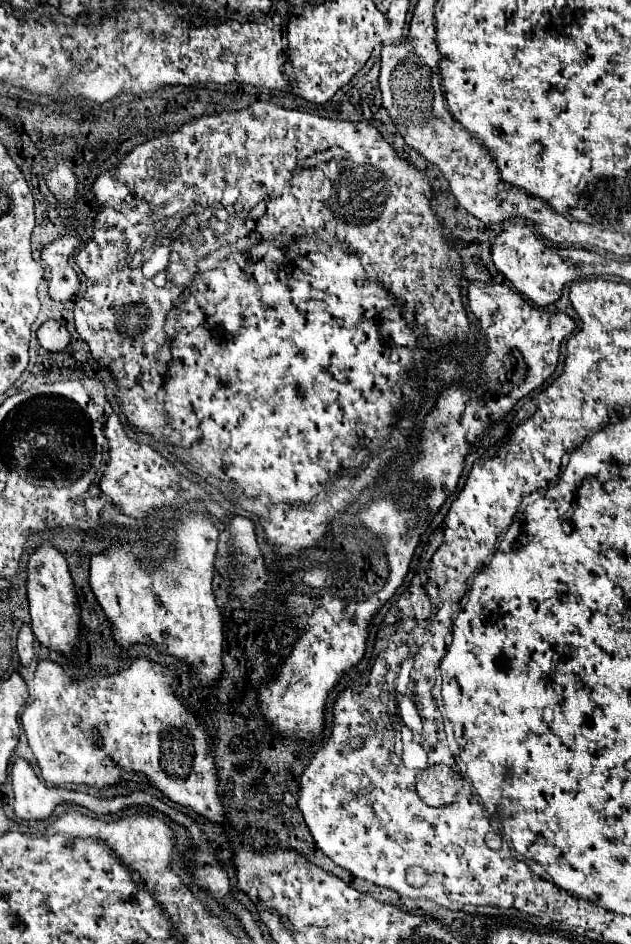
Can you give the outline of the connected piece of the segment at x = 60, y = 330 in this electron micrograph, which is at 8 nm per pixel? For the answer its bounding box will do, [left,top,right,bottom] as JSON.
[37,320,71,352]

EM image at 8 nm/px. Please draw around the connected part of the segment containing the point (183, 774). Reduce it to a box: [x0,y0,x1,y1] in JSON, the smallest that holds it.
[21,658,225,824]

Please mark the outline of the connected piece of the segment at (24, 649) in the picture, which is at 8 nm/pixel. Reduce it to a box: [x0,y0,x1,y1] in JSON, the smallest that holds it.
[17,624,35,666]

